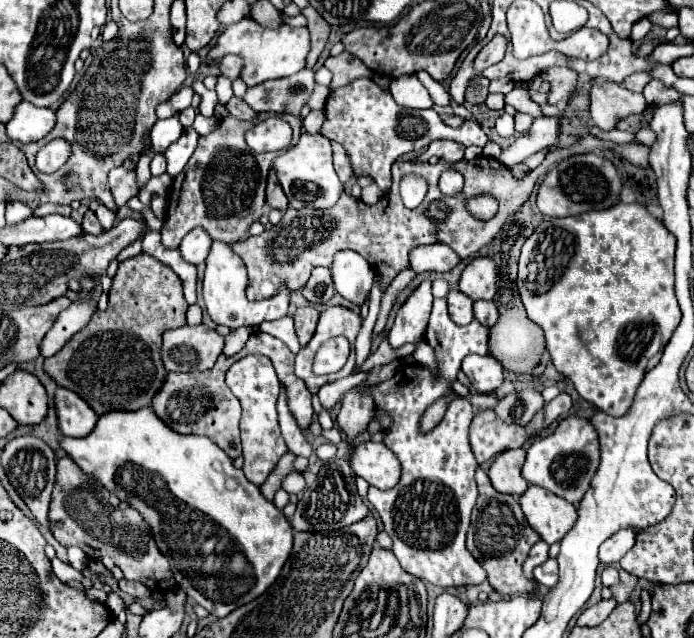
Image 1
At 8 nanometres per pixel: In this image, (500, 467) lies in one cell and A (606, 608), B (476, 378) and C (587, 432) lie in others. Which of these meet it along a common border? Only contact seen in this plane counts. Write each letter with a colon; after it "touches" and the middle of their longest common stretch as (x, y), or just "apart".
A: apart
B: apart
C: touches (522, 467)

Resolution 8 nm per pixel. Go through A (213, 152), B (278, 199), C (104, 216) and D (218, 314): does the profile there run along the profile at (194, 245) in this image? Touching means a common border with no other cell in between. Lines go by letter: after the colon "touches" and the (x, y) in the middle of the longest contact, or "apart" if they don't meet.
A: touches (192, 229)
B: apart
C: apart
D: touches (208, 251)

